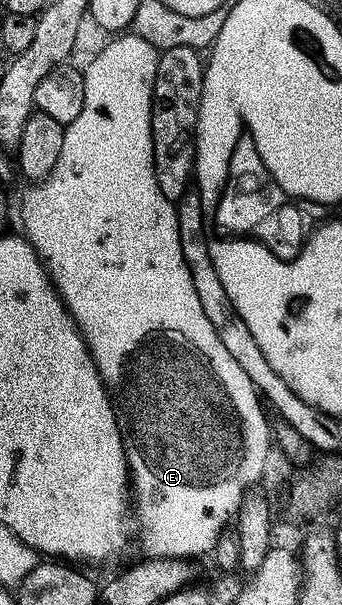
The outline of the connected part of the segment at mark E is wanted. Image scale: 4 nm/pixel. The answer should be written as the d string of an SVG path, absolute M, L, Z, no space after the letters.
M119 34L108 39L107 45L89 68L82 71L84 78L84 108L71 124L63 130L61 155L57 157L57 166L43 180L32 183L23 196L23 228L25 239L35 248L42 260L51 282L54 284L63 305L71 311L79 333L91 352L93 362L101 374L103 384L117 409L119 433L123 439L123 449L127 455L129 488L133 493L133 512L137 517L137 528L143 531L143 544L152 557L177 556L192 558L202 552L210 553L217 538L232 523L239 511L243 496L248 489L258 485L265 470L266 455L273 450L273 428L267 425L264 401L256 392L249 374L233 362L229 350L225 350L217 330L205 318L201 310L201 301L197 299L197 290L189 278L189 266L181 252L181 240L178 237L178 214L176 205L157 186L157 174L153 166L153 138L151 137L151 95L157 74L157 62L160 49L153 47L145 38L134 34Z

